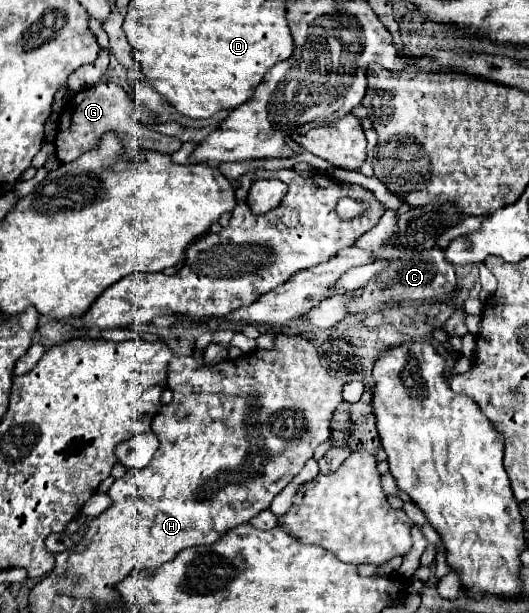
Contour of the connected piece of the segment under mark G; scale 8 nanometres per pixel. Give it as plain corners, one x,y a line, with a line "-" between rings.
97,82
93,86
87,86
83,90
79,90
71,104
65,106
61,118
59,118
59,132
57,132
57,138
55,138
55,148
57,148
57,158
61,162
73,162
77,160
81,154
85,154
87,150
93,150
97,148
97,144
101,142
103,134
107,132
115,132
123,146
125,146
125,158
127,160
135,160
137,154
141,152
147,152
147,150
153,150
153,152
161,152
161,154
173,154
181,148
181,140
175,138
175,136
165,136
165,134
159,134
155,132
151,126
155,124
155,118
149,116
149,126
143,126
143,124
137,124
133,118
131,118
131,112
139,108
135,100
131,100
127,96
127,92
113,84
113,82

